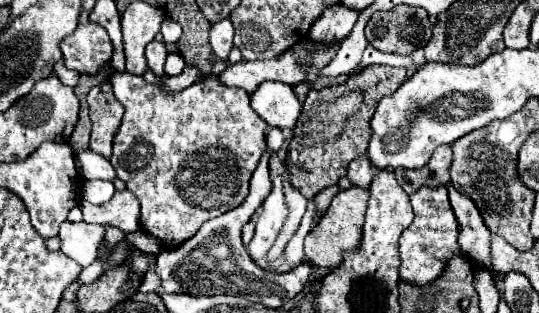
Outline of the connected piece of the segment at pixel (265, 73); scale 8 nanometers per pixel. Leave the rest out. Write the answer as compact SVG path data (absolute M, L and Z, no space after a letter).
M282 53L280 57L270 59L270 61L240 61L240 63L228 65L228 69L220 73L220 81L228 87L242 87L246 93L254 93L260 87L260 83L264 83L264 81L280 81L286 85L296 85L296 83L304 81L304 77L308 73L310 71L304 71L300 65L296 65L296 59L292 55Z

